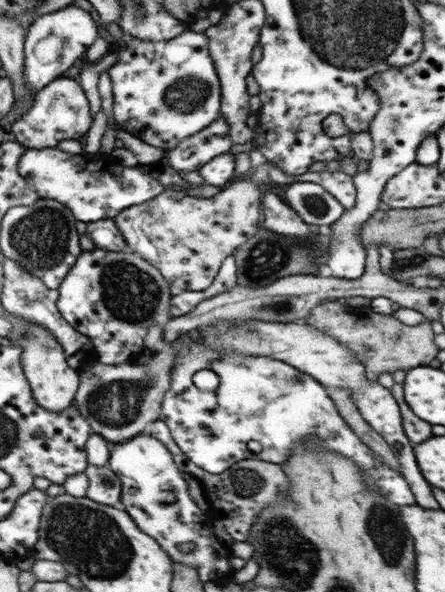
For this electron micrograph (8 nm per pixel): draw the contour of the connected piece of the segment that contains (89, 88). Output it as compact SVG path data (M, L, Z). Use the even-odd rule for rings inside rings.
M113 50L97 62L92 62L89 66L86 66L86 68L81 67L70 73L74 76L74 79L80 83L80 86L87 94L92 118L94 118L96 113L101 109L101 96L98 90L100 73L107 71L117 58L118 53Z

